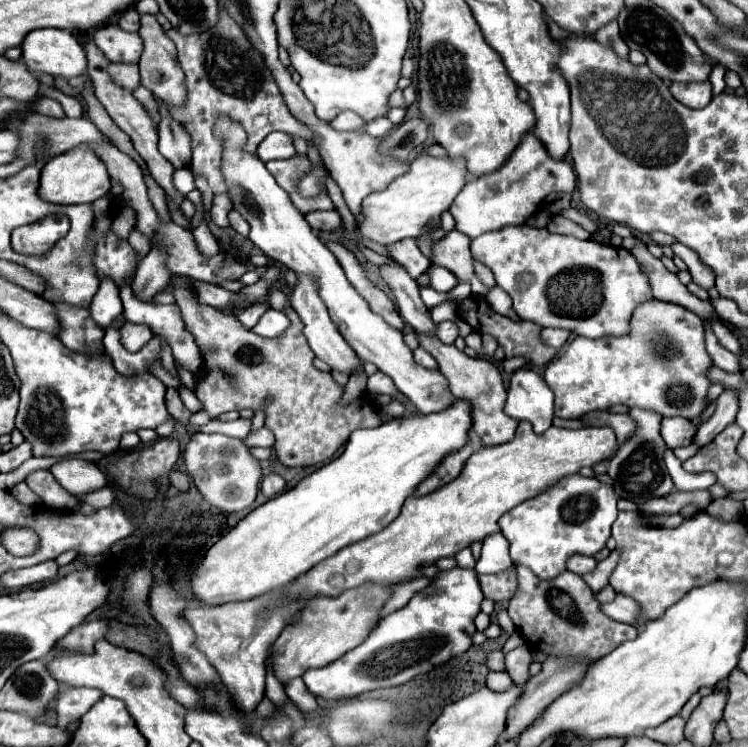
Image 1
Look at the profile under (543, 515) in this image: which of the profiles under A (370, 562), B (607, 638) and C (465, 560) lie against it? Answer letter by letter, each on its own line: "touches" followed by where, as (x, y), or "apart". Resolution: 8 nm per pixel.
A: touches (532, 497)
B: touches (536, 574)
C: apart

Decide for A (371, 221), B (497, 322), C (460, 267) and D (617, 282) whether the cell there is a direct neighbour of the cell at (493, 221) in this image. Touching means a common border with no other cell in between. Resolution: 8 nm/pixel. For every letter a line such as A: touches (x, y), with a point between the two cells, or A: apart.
A: touches (459, 192)
B: apart
C: touches (463, 233)
D: touches (498, 230)

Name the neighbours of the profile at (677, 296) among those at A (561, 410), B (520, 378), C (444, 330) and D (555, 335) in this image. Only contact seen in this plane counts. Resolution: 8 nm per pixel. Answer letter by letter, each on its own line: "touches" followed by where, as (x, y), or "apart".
A: touches (681, 306)
B: apart
C: apart
D: apart

